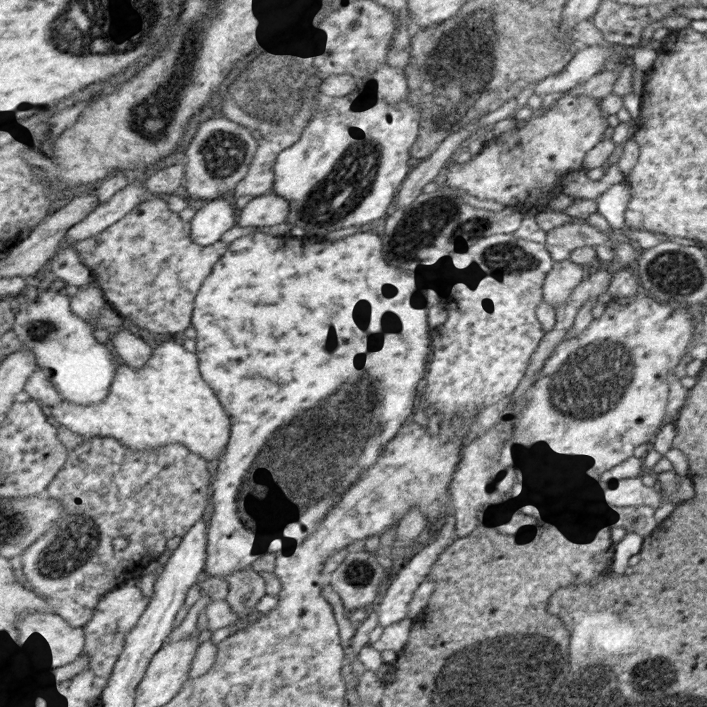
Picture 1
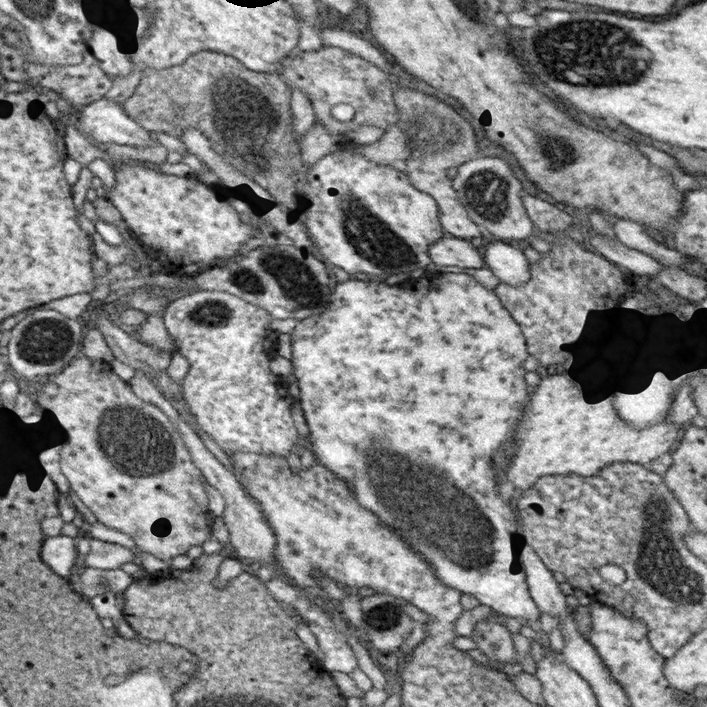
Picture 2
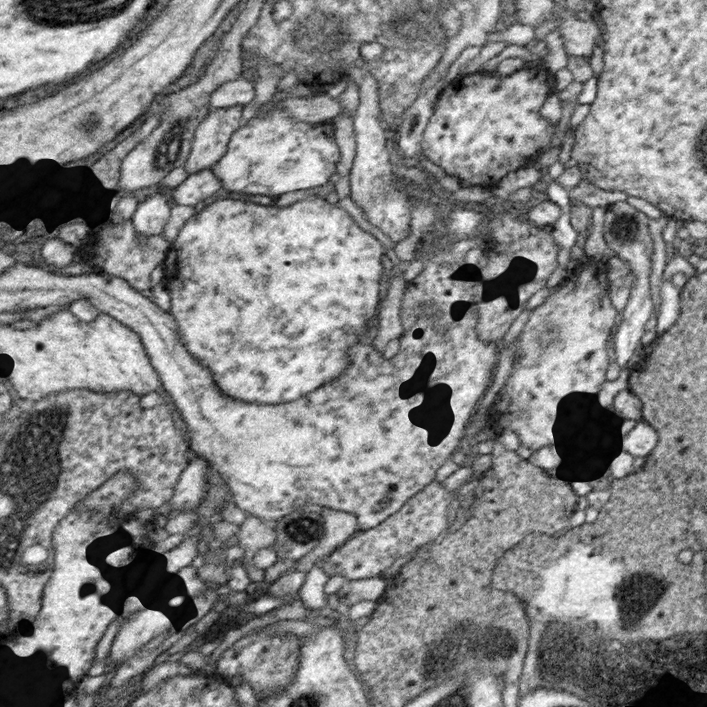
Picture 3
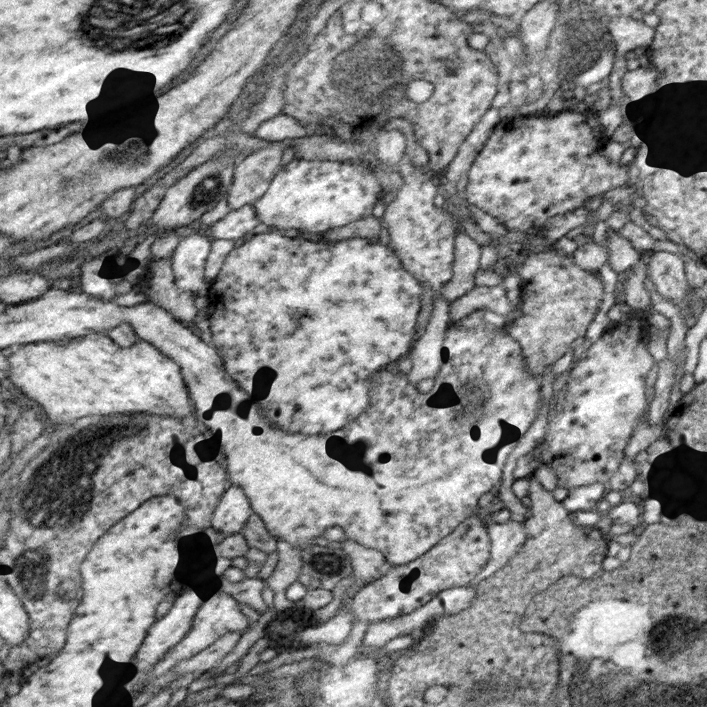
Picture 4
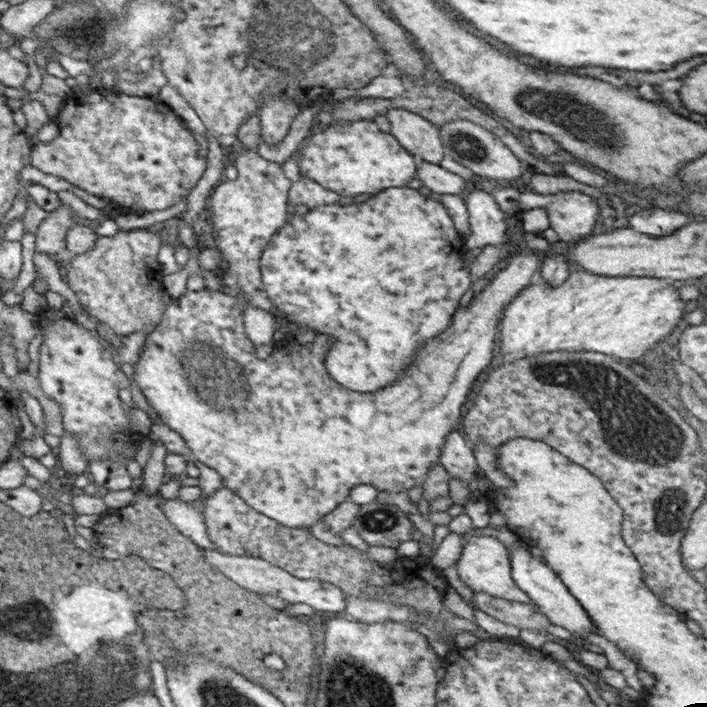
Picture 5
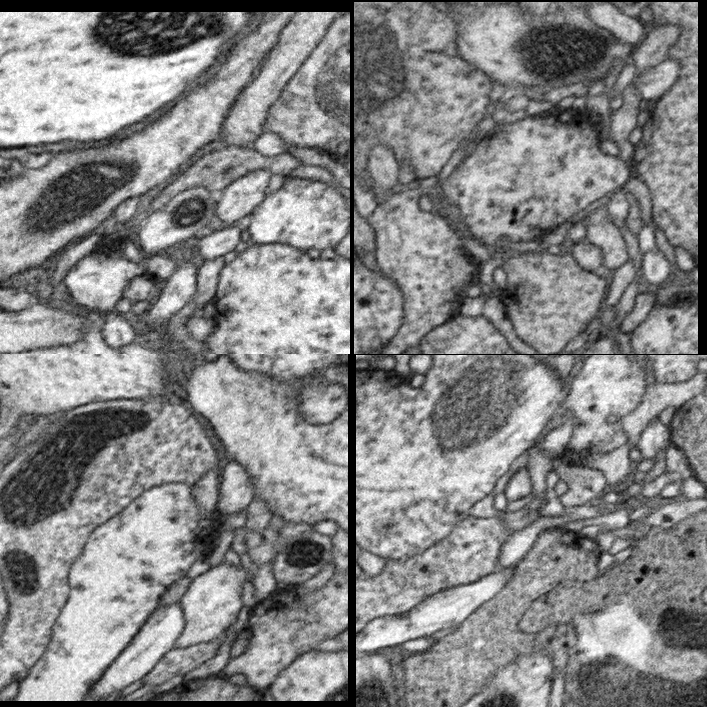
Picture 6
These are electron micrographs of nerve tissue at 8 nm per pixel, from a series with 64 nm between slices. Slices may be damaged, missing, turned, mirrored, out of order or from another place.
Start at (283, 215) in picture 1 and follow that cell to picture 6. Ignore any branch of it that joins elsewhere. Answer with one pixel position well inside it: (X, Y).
(211, 246)

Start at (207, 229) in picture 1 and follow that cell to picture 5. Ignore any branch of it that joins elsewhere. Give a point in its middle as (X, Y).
(486, 221)

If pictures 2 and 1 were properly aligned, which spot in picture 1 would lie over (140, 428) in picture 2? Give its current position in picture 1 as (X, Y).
(584, 367)

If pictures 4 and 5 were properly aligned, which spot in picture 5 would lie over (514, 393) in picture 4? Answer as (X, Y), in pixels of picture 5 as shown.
(171, 369)

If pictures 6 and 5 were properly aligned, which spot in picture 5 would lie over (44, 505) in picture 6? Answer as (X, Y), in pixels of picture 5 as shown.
(643, 449)

